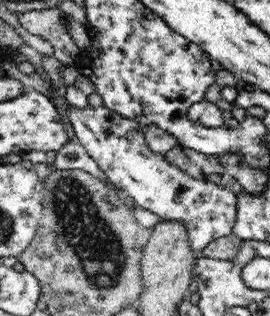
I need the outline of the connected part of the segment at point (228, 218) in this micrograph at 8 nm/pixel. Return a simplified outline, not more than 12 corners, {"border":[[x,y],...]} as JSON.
{"border":[[103,105],[67,114],[110,183],[197,255],[231,234],[236,190],[192,178]]}

